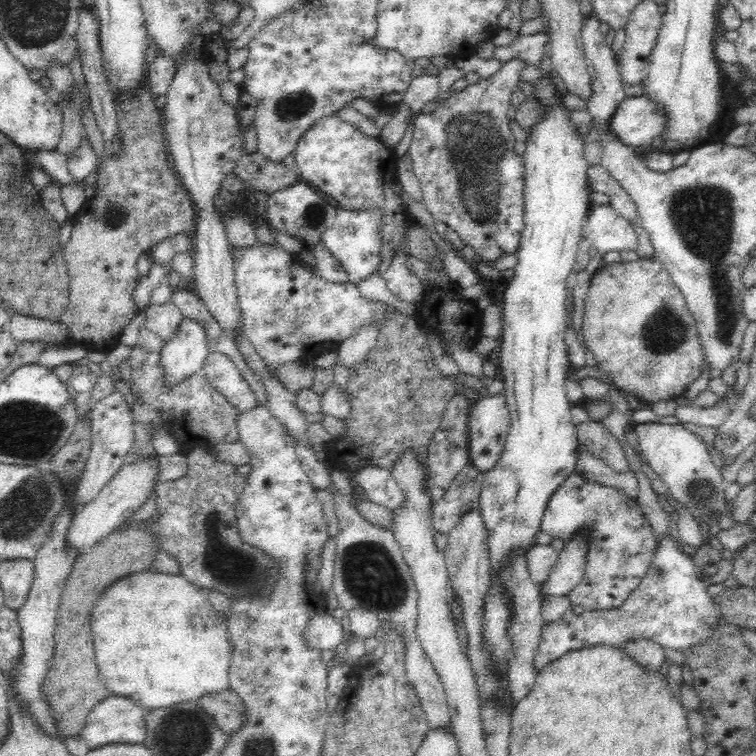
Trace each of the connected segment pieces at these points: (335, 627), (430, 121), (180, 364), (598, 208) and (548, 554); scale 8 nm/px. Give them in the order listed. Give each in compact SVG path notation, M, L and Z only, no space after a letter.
M326 612L315 614L306 624L304 639L312 648L320 649L320 652L328 649L336 649L342 641L344 631L342 620L338 620Z
M521 58L504 62L495 75L480 79L460 92L453 91L450 98L430 113L420 113L414 121L413 139L409 147L412 172L420 182L422 203L432 218L448 226L475 250L476 258L493 265L503 254L515 254L520 246L524 228L524 176L523 156L514 151L515 138L510 131L508 110L512 93L517 89L519 72L528 64Z
M183 318L178 332L160 350L166 385L171 387L201 372L209 353L206 338L205 326L201 322Z
M608 204L589 205L581 233L600 254L610 250L636 250L637 234L633 225Z
M535 544L526 551L527 569L532 582L538 589L548 581L550 570L556 564L558 556L556 547L555 544Z

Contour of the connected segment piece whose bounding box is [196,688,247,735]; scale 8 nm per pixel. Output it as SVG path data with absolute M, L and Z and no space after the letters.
M230 688L202 696L201 699L196 700L196 703L227 735L237 731L247 721L245 708L238 693Z

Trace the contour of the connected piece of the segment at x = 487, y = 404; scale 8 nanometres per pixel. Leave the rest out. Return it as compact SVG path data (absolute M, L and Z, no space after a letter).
M505 394L483 395L474 401L468 413L469 460L482 472L494 468L510 428L510 413Z

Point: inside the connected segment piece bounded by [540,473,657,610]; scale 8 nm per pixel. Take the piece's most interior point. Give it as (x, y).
(621, 544)

